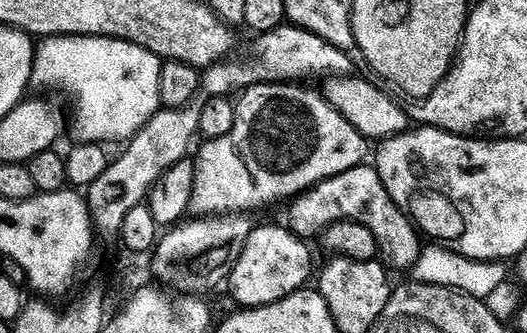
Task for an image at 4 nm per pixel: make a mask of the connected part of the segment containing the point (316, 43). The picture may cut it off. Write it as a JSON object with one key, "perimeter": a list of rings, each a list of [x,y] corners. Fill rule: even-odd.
{"perimeter":[[[281,24],[267,29],[261,36],[263,36],[262,42],[252,58],[246,60],[228,58],[203,71],[200,90],[207,99],[223,99],[229,97],[230,92],[234,90],[242,92],[251,86],[267,85],[266,82],[286,84],[306,80],[302,78],[308,76],[344,78],[353,73],[352,62],[344,54],[343,49],[328,44],[320,37],[296,25]]]}

